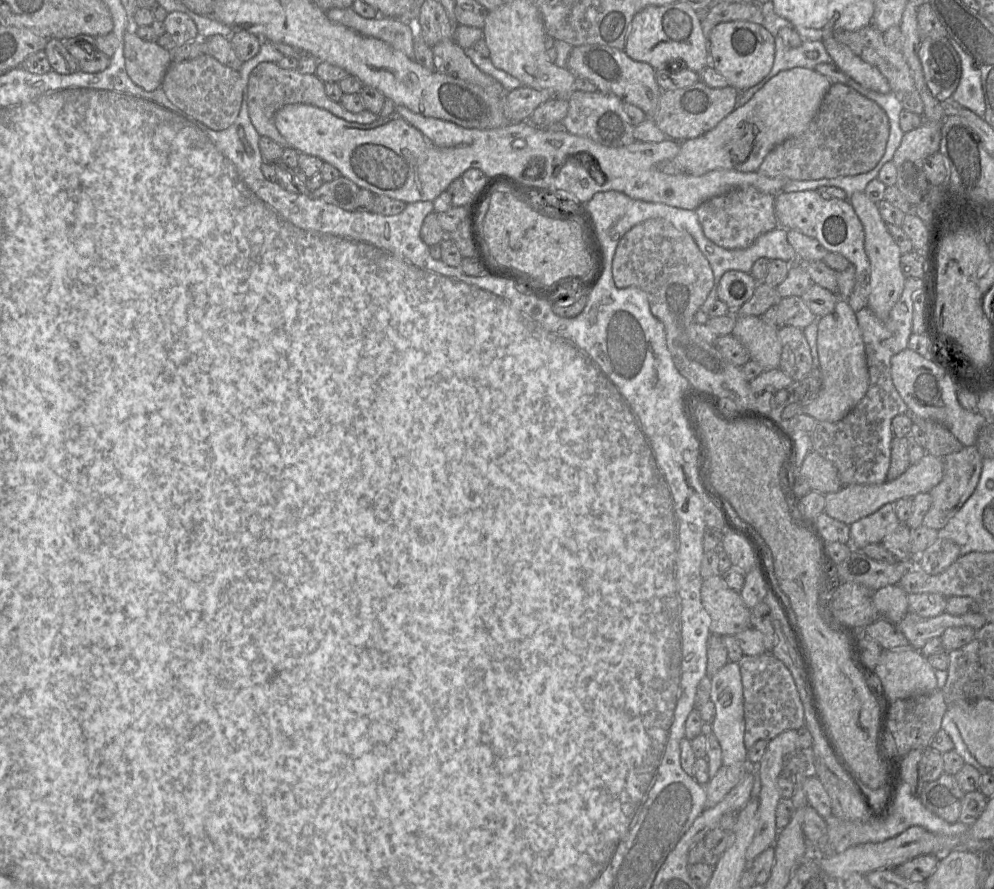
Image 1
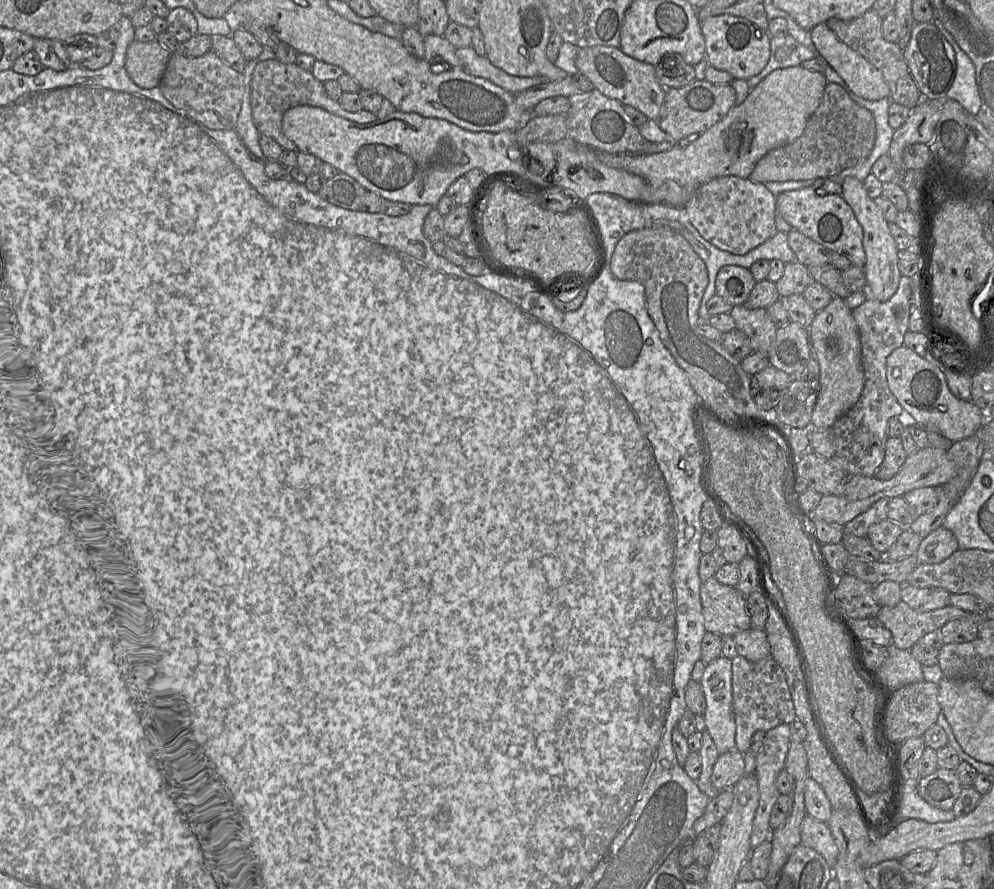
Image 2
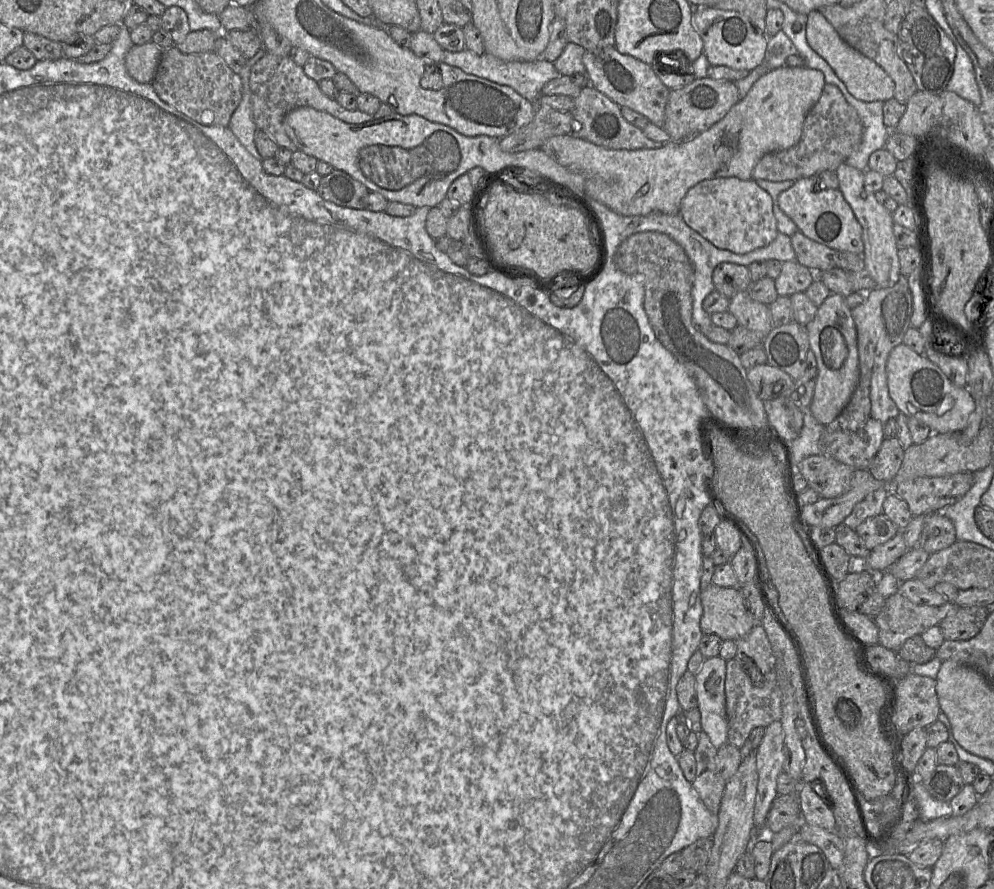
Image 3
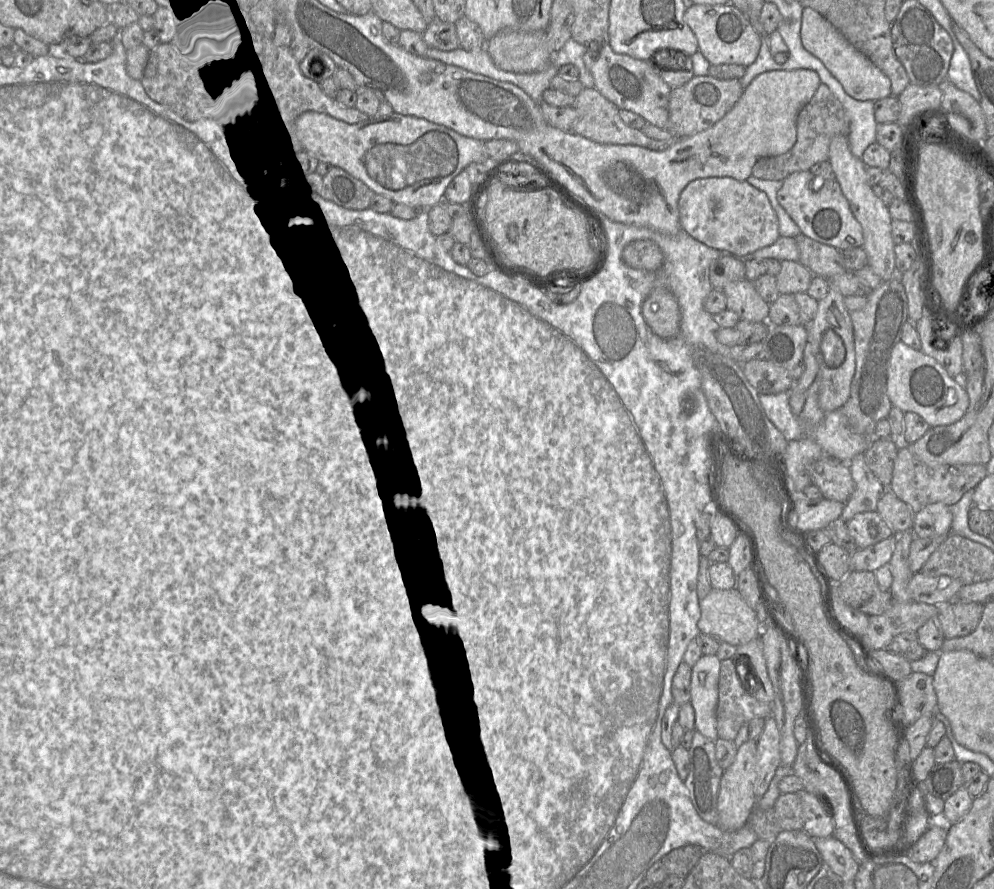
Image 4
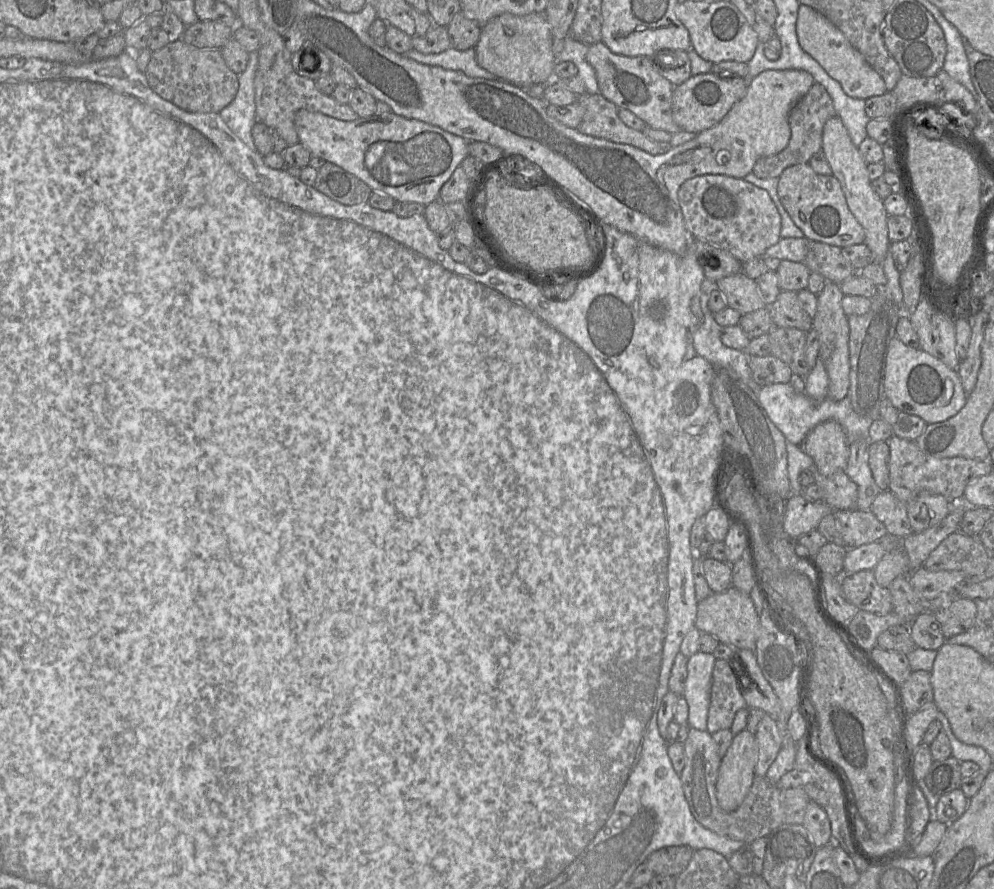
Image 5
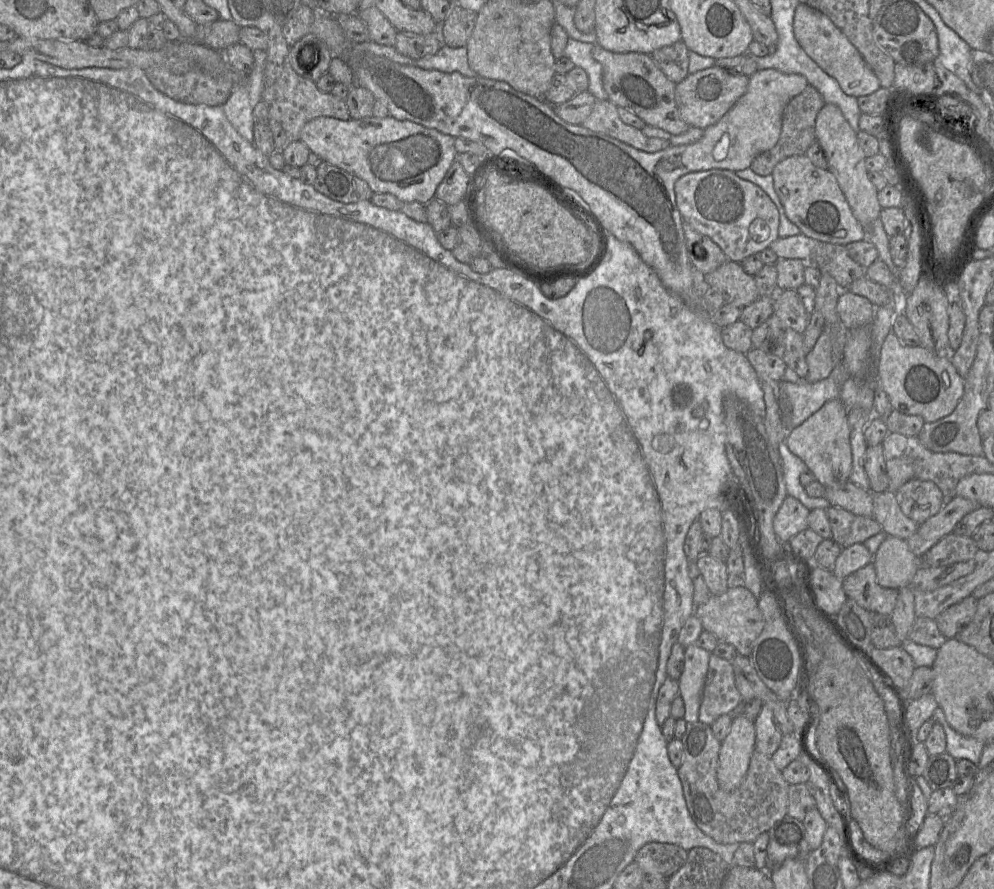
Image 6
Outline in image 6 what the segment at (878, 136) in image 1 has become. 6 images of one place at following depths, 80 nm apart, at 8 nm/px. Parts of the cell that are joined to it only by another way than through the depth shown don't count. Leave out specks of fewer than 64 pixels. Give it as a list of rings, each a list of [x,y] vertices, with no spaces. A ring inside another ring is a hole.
[[[808,85],[804,91],[792,98],[783,111],[780,137],[771,149],[759,154],[753,160],[750,168],[758,175],[772,174],[774,167],[782,160],[795,155],[803,155],[816,141],[815,123],[818,112],[825,101],[814,87]]]

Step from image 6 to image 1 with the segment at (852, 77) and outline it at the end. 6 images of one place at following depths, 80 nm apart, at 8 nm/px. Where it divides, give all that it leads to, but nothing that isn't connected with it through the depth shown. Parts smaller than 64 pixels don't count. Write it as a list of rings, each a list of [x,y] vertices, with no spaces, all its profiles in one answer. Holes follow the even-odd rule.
[[[833,36],[824,39],[822,43],[833,64],[852,80],[881,94],[891,92],[889,82],[883,74],[876,67],[863,61],[849,47],[836,41]]]

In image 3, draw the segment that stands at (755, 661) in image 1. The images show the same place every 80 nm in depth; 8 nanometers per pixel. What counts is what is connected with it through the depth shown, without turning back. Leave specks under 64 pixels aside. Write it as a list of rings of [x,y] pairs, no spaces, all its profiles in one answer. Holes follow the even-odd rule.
[[[736,658],[726,661],[725,701],[728,721],[728,743],[741,748],[751,731],[759,726],[767,727],[782,716],[782,695],[776,674],[771,670],[765,675],[763,685],[755,685]]]

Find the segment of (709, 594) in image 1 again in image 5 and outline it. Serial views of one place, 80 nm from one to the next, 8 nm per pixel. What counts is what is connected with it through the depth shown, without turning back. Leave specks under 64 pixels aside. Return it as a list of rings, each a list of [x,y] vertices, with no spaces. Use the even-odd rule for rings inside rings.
[[[731,586],[723,592],[712,593],[698,603],[695,627],[734,649],[754,650],[759,630],[759,614],[750,595]]]

